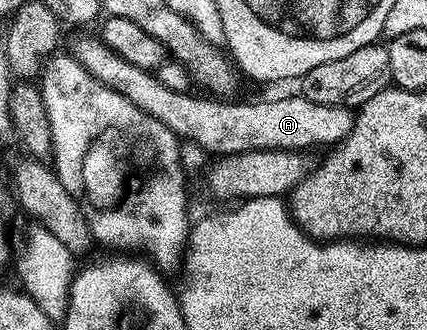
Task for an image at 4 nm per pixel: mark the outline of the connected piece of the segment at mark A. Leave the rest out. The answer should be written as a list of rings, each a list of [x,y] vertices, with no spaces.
[[[97,36],[75,39],[71,56],[95,80],[119,92],[119,96],[127,96],[135,108],[171,128],[178,139],[194,141],[213,156],[241,154],[244,150],[305,152],[308,146],[331,148],[353,130],[355,114],[347,106],[315,104],[300,96],[273,98],[270,102],[216,102],[213,96],[196,98],[193,92],[175,92],[160,82],[156,73],[127,64],[123,56],[107,48]]]

